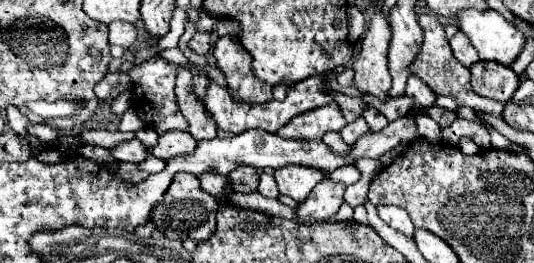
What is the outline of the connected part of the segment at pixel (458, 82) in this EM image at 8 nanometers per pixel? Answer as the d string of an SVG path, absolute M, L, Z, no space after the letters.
M418 16L418 22L420 22L420 28L424 32L424 44L422 44L422 50L418 54L418 58L414 60L414 64L410 66L410 72L416 74L420 80L424 80L436 94L442 94L442 96L450 96L454 98L460 106L470 106L470 108L478 108L478 110L484 110L484 112L490 112L494 116L500 118L502 114L502 108L504 104L496 102L496 100L490 100L490 98L482 98L478 96L472 86L470 86L470 70L466 66L462 66L452 50L450 50L450 44L448 40L444 38L444 28L440 24L440 20L436 16Z

